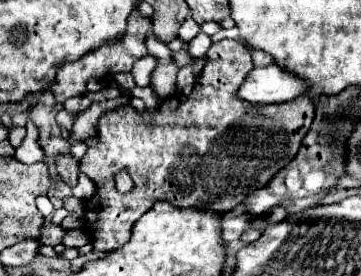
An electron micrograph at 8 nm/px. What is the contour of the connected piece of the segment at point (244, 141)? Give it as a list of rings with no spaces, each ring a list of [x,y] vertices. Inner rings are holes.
[[[225,39],[225,41],[213,43],[211,49],[207,51],[205,69],[203,69],[201,77],[197,79],[197,83],[195,83],[195,87],[193,87],[193,91],[191,91],[189,95],[175,93],[173,97],[161,101],[161,105],[159,105],[157,109],[145,109],[143,113],[135,111],[131,105],[125,105],[125,107],[121,107],[121,109],[115,109],[115,111],[109,111],[109,113],[105,113],[105,115],[101,115],[99,125],[97,125],[97,139],[99,139],[99,141],[97,141],[97,145],[93,145],[93,147],[87,149],[87,153],[85,153],[83,159],[81,159],[81,165],[79,165],[79,167],[81,167],[81,173],[85,173],[87,177],[91,177],[91,181],[93,181],[95,187],[97,187],[95,193],[93,193],[93,195],[89,197],[89,201],[85,203],[85,217],[83,217],[85,223],[87,223],[87,227],[89,227],[89,233],[91,233],[91,245],[93,245],[93,249],[105,253],[105,251],[115,251],[115,249],[119,249],[121,245],[125,245],[125,243],[129,241],[129,233],[131,233],[133,223],[149,209],[151,203],[155,203],[155,201],[159,201],[159,199],[173,199],[173,201],[177,203],[177,207],[199,207],[199,211],[219,211],[219,213],[225,213],[225,211],[237,207],[237,205],[243,201],[243,197],[245,197],[247,193],[265,187],[265,185],[269,183],[269,179],[271,179],[279,169],[283,169],[287,163],[291,163],[291,159],[297,155],[297,151],[299,151],[299,147],[301,147],[301,139],[307,135],[307,131],[309,131],[309,127],[311,127],[311,121],[313,121],[313,115],[315,115],[313,103],[311,103],[311,99],[309,99],[307,95],[303,95],[303,97],[299,97],[299,99],[293,99],[293,101],[289,101],[289,103],[291,103],[291,115],[289,115],[289,117],[287,117],[287,115],[283,117],[283,115],[277,111],[279,107],[283,107],[283,103],[277,103],[277,105],[255,105],[255,103],[245,103],[245,101],[237,99],[237,97],[235,97],[235,91],[239,89],[239,85],[243,83],[245,75],[247,75],[251,69],[253,69],[251,51],[249,51],[241,41]],[[121,169],[129,171],[129,175],[131,175],[131,179],[133,179],[133,189],[125,193],[125,195],[117,193],[113,182],[113,175],[115,175],[117,171],[121,171]]]

